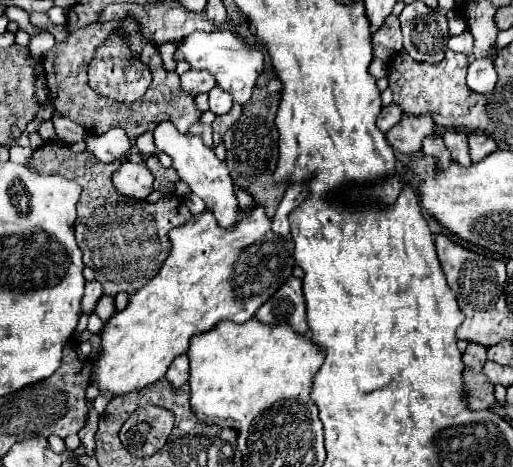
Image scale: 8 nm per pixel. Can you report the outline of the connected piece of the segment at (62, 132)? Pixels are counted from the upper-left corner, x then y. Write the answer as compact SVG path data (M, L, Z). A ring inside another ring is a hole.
M54 111L54 117L52 117L52 119L54 119L56 133L58 133L58 137L60 137L64 143L76 143L76 141L84 141L86 131L84 131L84 129L80 129L80 127L78 127L78 123L72 123L70 119L56 115L56 111Z

